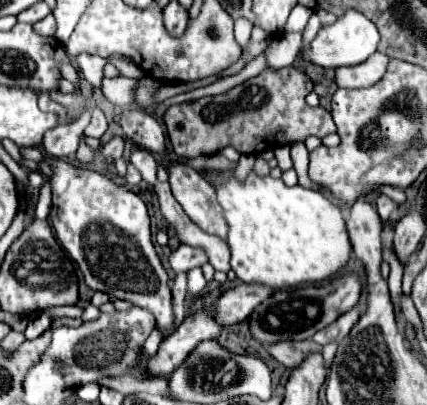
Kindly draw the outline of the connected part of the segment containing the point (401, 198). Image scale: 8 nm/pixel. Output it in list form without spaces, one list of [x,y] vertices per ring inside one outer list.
[[[382,186],[375,191],[372,191],[372,193],[384,193],[384,195],[390,197],[393,201],[398,203],[398,205],[402,205],[406,201],[404,191],[392,186]]]

